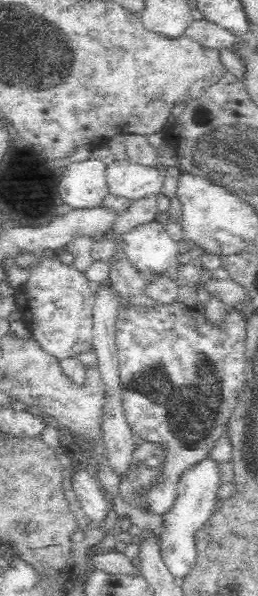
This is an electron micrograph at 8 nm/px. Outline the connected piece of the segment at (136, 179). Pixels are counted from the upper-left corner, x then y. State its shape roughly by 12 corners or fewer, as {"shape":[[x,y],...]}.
{"shape":[[127,159],[108,165],[110,193],[135,202],[158,196],[157,167]]}

